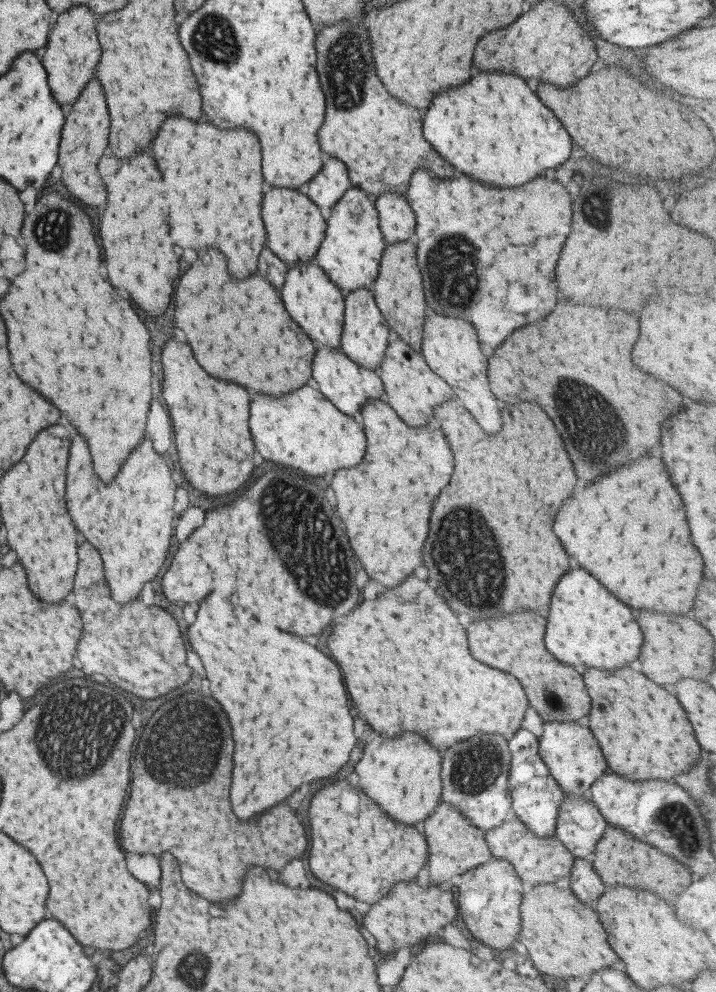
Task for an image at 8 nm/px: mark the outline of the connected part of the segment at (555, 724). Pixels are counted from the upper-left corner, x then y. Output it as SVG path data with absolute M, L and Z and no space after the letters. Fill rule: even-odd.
M543 719L542 722L544 733L539 738L539 753L544 764L549 768L550 774L565 794L589 795L592 784L608 769L604 753L594 733L577 722L558 722L557 720L547 722Z

